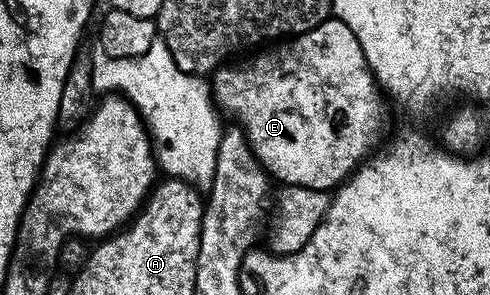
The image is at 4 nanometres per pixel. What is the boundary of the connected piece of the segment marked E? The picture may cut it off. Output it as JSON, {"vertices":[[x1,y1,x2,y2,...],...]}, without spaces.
{"vertices":[[329,17,305,35,297,35,264,50,256,53,261,55,254,56,252,63,244,63,241,67,221,65,211,72,213,100,225,116,236,118,233,120,244,130,256,160,273,180,281,179,279,182,289,187,331,192,369,158,372,143,381,142,382,92,372,77,362,45,358,45,358,37,350,33,350,25]]}

